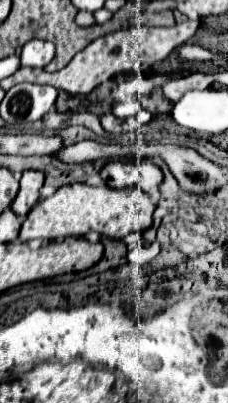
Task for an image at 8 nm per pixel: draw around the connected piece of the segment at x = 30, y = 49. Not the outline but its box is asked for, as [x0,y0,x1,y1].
[21,40,55,68]

